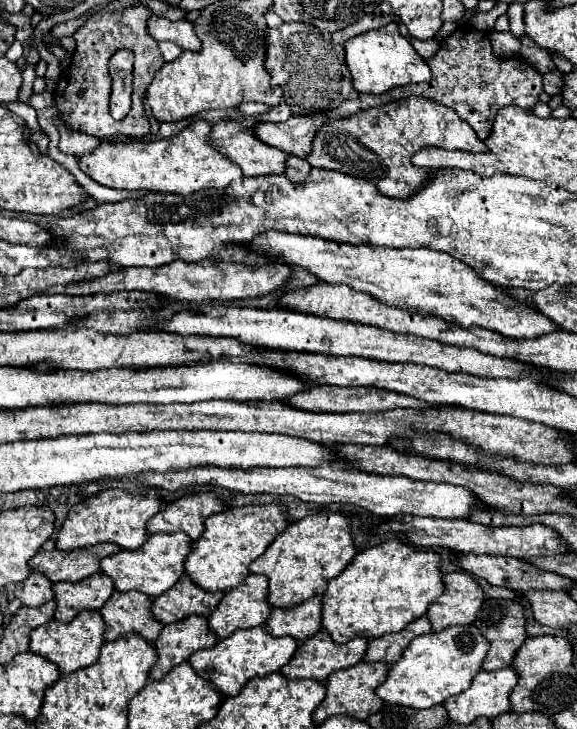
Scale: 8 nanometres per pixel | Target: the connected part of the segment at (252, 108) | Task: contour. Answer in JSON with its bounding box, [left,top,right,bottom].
[238,102,270,116]

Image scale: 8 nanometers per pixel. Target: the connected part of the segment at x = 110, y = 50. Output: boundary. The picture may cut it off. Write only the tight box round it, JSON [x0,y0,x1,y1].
[55,6,165,138]

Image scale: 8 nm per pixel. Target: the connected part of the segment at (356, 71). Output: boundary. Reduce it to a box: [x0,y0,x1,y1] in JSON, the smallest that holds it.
[345,22,431,94]

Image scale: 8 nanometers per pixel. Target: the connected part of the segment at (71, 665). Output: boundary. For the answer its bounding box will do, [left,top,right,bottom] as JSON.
[29,610,105,674]

